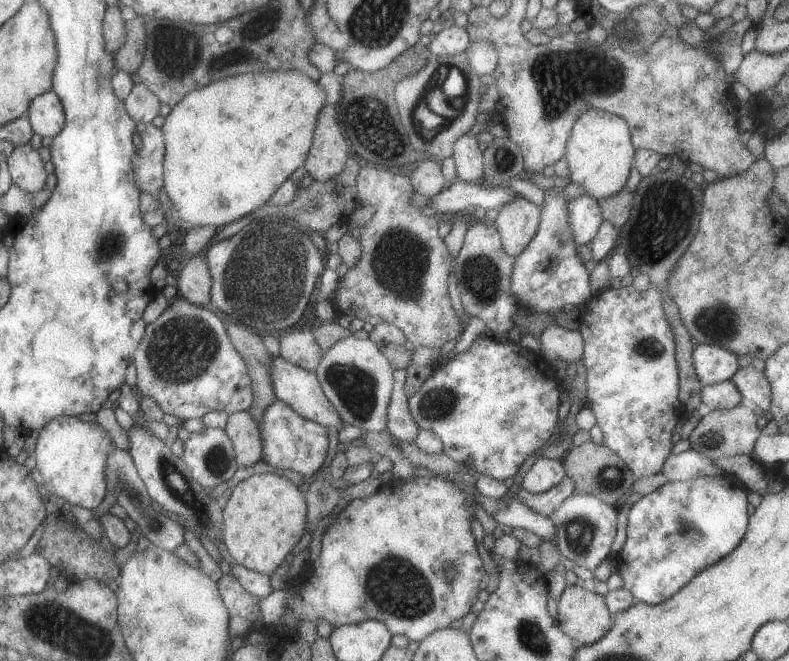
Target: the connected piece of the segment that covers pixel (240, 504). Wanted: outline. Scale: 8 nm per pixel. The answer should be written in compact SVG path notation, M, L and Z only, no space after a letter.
M254 474L233 488L223 509L223 542L237 564L272 574L292 553L307 528L307 501L298 486L286 476Z

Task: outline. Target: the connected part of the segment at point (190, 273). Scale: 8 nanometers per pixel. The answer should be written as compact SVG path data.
M206 252L195 254L182 269L176 276L178 296L190 304L209 308L212 278L206 264Z

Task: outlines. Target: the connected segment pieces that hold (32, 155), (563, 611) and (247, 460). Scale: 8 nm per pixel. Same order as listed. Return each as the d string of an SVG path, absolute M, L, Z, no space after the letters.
M30 143L16 147L7 156L7 164L13 184L26 194L42 192L50 184L51 177L46 173L44 160Z
M580 582L573 586L568 585L558 602L558 616L556 620L560 624L562 632L582 645L594 644L600 638L604 638L613 626L613 616L606 608L604 598L605 596L582 588Z
M247 411L228 416L228 423L224 430L232 440L239 467L252 467L262 459L260 431L254 418Z

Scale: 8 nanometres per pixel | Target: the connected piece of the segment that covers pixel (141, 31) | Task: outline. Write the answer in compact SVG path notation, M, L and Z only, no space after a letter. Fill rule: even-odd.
M138 15L134 20L125 22L124 26L126 28L126 41L120 50L113 55L114 64L116 64L116 70L133 75L138 73L146 51L145 20Z

